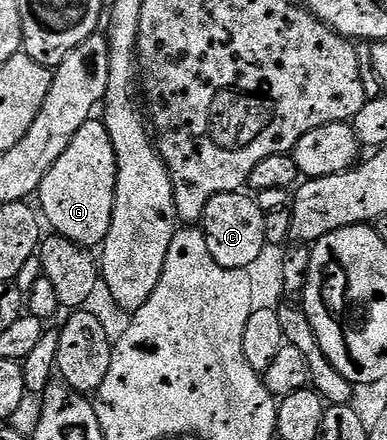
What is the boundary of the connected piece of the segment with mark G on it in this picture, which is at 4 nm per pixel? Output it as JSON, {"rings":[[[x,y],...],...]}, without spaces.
{"rings":[[[90,120],[78,129],[69,148],[61,153],[53,168],[41,180],[37,206],[46,225],[48,222],[58,237],[73,240],[79,246],[99,248],[113,220],[116,188],[117,152],[113,152],[113,140],[109,140],[107,124],[102,120]]]}

